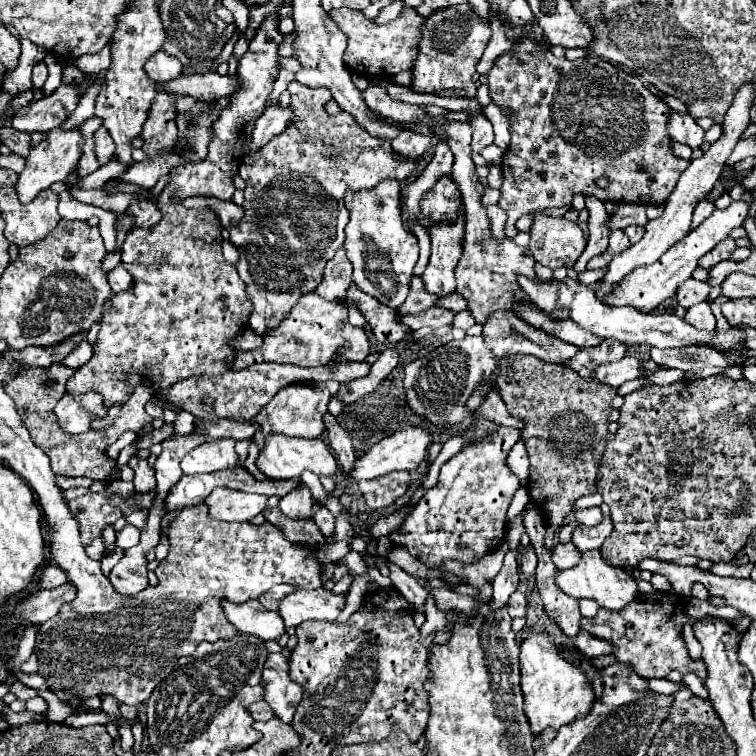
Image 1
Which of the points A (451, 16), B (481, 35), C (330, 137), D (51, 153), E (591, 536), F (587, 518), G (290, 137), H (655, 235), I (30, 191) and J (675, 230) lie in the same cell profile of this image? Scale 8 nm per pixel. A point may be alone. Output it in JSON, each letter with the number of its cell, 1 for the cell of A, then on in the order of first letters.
{"A":1,"B":1,"C":2,"D":3,"E":4,"F":5,"G":2,"H":6,"I":3,"J":6}

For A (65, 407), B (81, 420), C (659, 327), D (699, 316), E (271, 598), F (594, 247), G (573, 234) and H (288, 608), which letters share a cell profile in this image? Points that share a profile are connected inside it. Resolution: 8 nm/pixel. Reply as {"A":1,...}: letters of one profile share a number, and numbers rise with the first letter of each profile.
{"A":1,"B":1,"C":2,"D":3,"E":4,"F":5,"G":6,"H":7}

